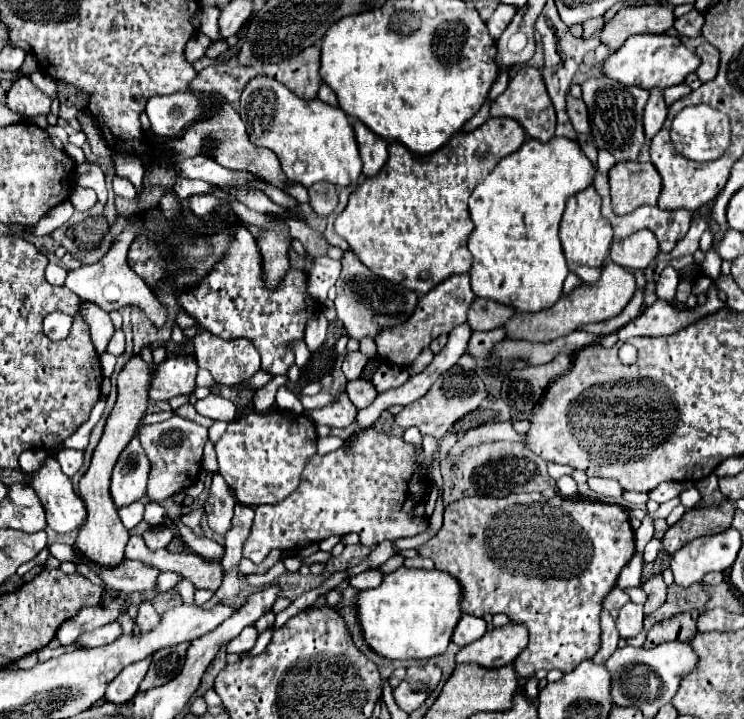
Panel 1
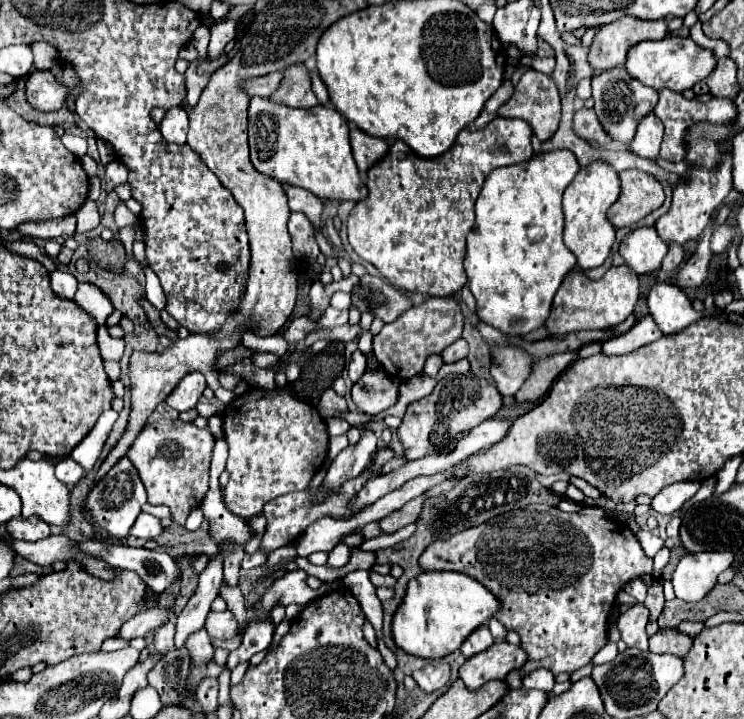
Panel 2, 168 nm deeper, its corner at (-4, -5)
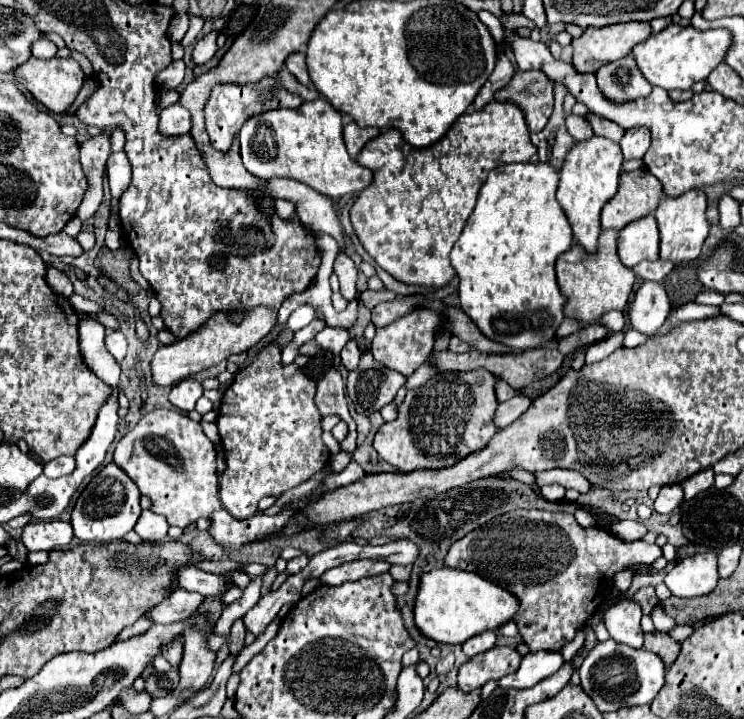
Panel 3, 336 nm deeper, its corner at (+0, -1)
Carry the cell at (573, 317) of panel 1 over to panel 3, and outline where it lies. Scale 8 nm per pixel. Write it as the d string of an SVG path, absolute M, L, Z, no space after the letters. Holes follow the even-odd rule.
M604 230L598 238L598 254L586 254L582 246L572 244L572 248L558 256L556 260L556 276L562 294L568 298L566 316L578 318L582 322L592 322L610 310L624 310L626 302L632 294L634 272L626 268L616 252L616 230Z

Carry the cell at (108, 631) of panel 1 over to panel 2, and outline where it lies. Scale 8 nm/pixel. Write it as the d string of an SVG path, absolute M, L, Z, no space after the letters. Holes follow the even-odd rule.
M152 608L152 610L146 610L146 612L140 612L136 614L134 618L130 618L122 630L116 634L116 638L122 638L122 640L132 640L132 638L138 638L138 636L146 636L148 632L154 632L158 626L162 626L166 620L174 618L172 610L160 610L160 608Z

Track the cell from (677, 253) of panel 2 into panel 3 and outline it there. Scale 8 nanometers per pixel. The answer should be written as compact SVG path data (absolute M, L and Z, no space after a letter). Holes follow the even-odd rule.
M658 260L658 262L640 262L636 266L636 274L642 280L660 282L664 276L670 274L672 268L674 268L674 264L672 262L664 262L664 260Z

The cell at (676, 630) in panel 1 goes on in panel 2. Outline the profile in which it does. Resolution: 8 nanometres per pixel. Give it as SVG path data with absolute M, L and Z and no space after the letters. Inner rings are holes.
M676 628L658 630L650 638L650 652L654 652L654 654L670 652L670 654L676 654L676 656L684 658L688 654L690 646L692 646L692 636L676 630Z

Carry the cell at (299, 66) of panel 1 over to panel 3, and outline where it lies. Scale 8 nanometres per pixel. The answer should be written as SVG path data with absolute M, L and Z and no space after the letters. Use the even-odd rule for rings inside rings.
M276 76L262 78L258 86L238 86L238 84L220 84L214 86L210 92L210 98L204 106L204 118L206 118L206 132L210 138L210 146L220 152L228 152L234 138L238 136L238 130L242 128L242 122L250 118L250 114L260 114L266 110L276 108L298 108L302 104L302 98L296 94L290 94L280 84L276 84Z

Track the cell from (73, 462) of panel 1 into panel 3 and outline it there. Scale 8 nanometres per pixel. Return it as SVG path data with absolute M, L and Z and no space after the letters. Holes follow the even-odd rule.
M62 456L62 458L56 458L52 462L46 462L44 464L44 474L48 478L60 478L60 476L66 476L70 472L74 472L76 468L76 462L72 456Z

